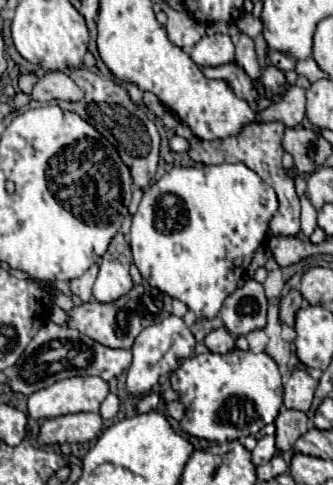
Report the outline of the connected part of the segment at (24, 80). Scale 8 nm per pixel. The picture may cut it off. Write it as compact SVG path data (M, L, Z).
M34 73L28 75L20 75L18 78L18 87L22 92L30 94L34 85L39 81L40 77Z

